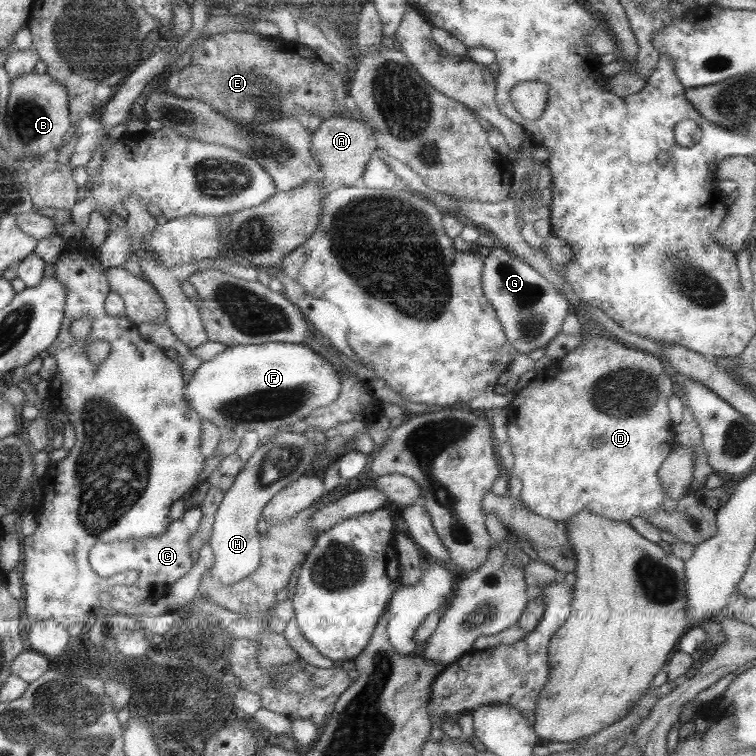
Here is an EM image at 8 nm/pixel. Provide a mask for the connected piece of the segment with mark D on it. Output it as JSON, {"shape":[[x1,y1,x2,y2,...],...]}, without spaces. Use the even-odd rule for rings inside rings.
{"shape":[[579,334,580,344,567,352,564,357,553,361,553,374,543,376,543,384,549,386,547,390,531,390,532,381,529,380,527,386,514,389,507,406,506,436,507,443,510,444,513,465,509,472,521,482,519,492,521,504,524,504,529,512,539,515,541,518,564,521,573,517,579,511,591,511,591,513,619,522,627,522,633,516,645,517,653,514,657,510,668,508,669,497,665,495,661,481,657,477,657,470,661,466,663,459,667,456,674,442,672,427,667,410,667,399,675,392,675,379,672,373,665,367,665,363,643,351,632,346,615,343,609,339,601,338,597,334]]}

